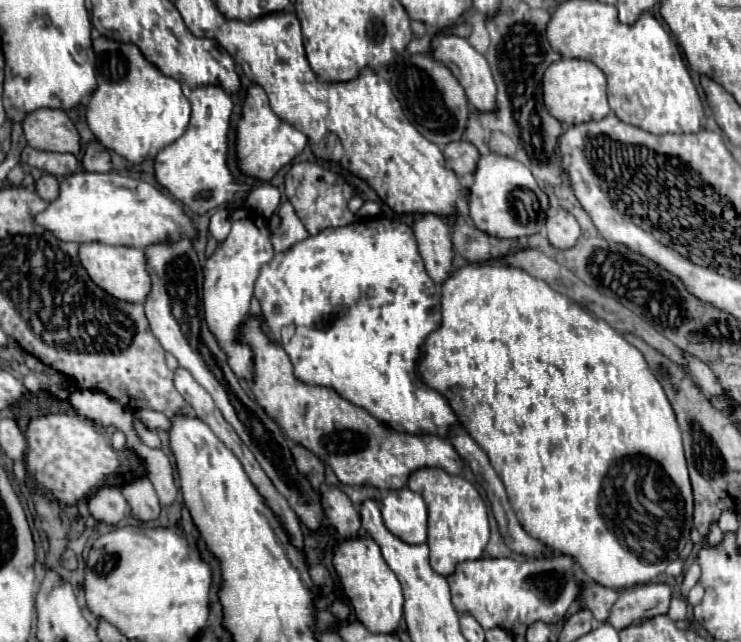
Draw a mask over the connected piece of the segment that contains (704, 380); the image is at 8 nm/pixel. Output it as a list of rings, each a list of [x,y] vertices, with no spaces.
[[[686,355],[686,359],[688,359],[688,373],[694,377],[694,381],[700,385],[700,389],[702,389],[704,393],[708,393],[710,397],[720,397],[720,395],[724,395],[724,391],[722,391],[722,387],[718,385],[718,381],[716,381],[712,369],[710,369],[706,363],[702,363],[702,361],[698,361],[698,359],[690,357],[690,355]]]

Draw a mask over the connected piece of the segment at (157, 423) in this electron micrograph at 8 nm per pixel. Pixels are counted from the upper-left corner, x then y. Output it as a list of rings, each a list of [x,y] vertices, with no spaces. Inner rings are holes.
[[[138,409],[138,411],[134,411],[134,417],[140,419],[150,431],[170,429],[170,419],[164,413],[158,413],[158,411],[152,411],[152,409]]]

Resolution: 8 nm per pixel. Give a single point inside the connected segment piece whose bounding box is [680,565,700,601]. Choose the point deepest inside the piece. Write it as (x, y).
(692, 573)

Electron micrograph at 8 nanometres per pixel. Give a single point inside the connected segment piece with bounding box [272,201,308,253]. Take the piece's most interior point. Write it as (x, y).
(291, 230)

